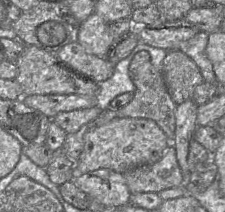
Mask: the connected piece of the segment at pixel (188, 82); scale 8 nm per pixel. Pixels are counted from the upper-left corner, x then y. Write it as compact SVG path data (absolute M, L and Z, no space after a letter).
M179 50L168 51L161 72L167 90L177 105L191 99L195 88L204 81L196 63Z

